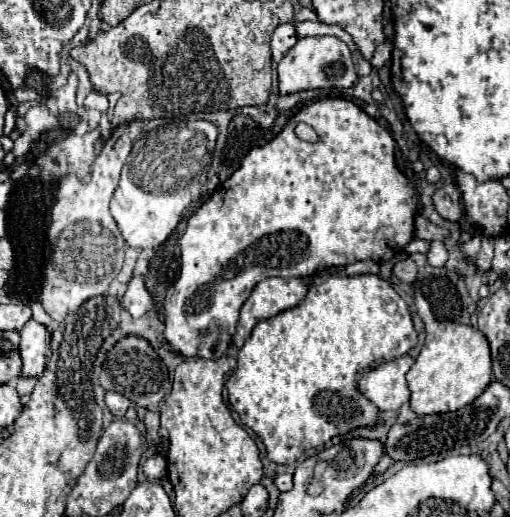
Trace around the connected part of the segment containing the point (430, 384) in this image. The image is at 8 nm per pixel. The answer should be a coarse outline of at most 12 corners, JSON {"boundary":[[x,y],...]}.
{"boundary":[[437,321],[407,373],[417,415],[457,411],[491,383],[485,335]]}

